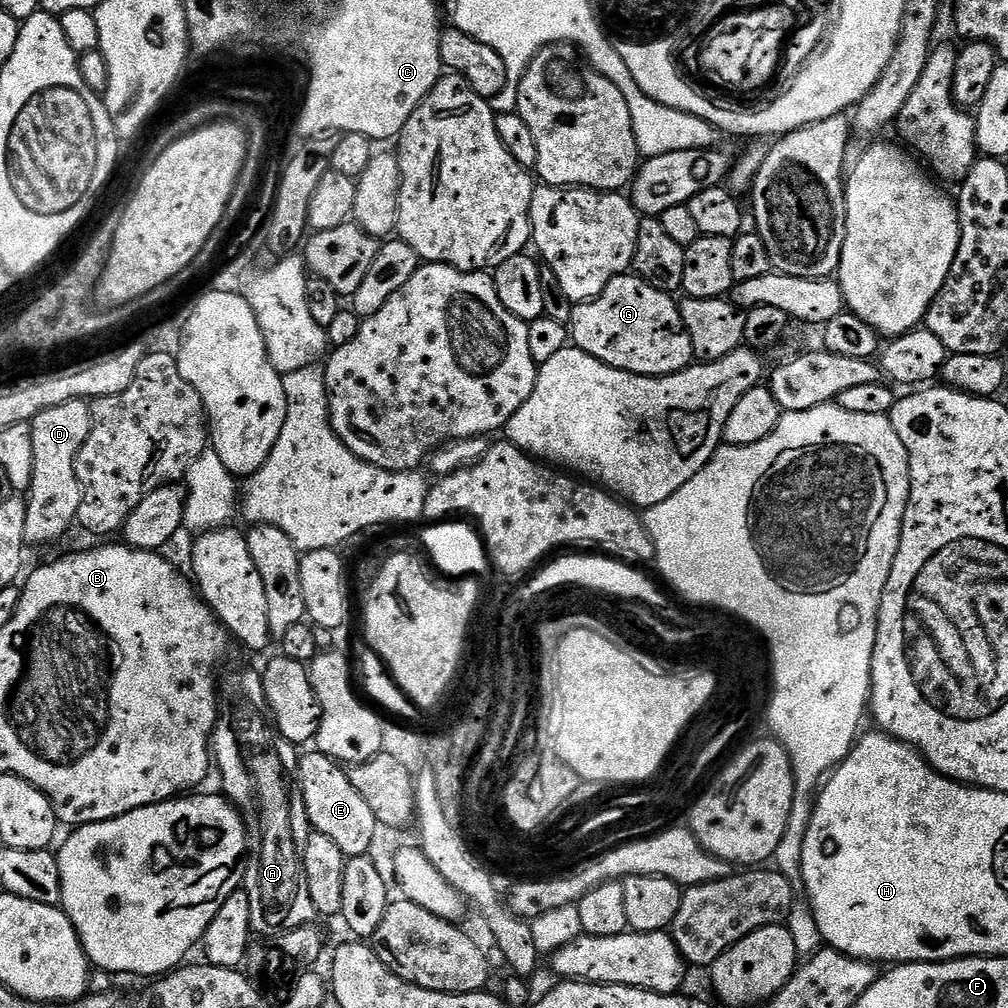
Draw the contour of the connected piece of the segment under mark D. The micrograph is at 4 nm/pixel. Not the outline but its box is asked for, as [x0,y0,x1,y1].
[25,400,92,545]

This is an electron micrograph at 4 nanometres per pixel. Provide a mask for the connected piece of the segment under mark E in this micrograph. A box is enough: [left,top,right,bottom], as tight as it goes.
[296,751,378,858]

